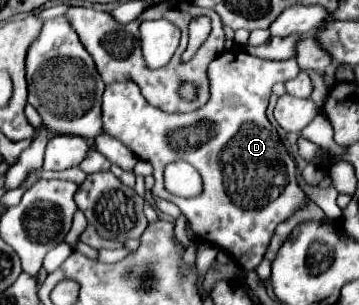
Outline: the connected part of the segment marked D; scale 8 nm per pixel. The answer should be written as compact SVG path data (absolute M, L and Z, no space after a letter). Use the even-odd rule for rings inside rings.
M228 50L210 62L210 98L196 112L162 112L142 98L140 88L132 80L106 86L102 96L104 130L116 136L140 160L148 160L152 164L156 180L152 194L174 202L190 220L192 230L200 236L200 240L230 252L244 272L256 270L276 226L304 202L304 192L296 182L296 164L280 142L276 128L266 118L272 86L276 82L284 82L284 78L292 80L298 70L300 68L294 58L272 62L256 58L244 50ZM224 146L226 186L220 162ZM178 160L192 164L200 172L204 182L204 192L200 196L176 198L164 190L164 166Z

